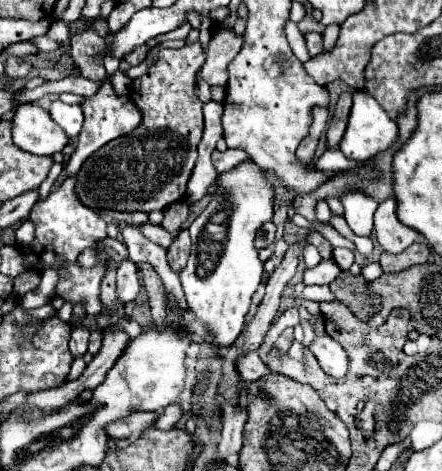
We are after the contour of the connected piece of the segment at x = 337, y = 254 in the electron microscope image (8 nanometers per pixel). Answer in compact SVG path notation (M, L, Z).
M335 248L333 260L339 264L341 270L349 270L349 266L353 264L353 252L349 248Z

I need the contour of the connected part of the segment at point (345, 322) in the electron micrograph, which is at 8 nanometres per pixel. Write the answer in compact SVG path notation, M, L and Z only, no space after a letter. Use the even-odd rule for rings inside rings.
M333 300L333 302L319 302L323 320L325 320L325 330L327 334L337 340L349 354L349 372L351 376L383 376L387 374L395 364L397 364L397 356L403 350L405 342L407 342L407 334L409 334L409 316L405 312L393 312L387 322L379 328L371 328L369 324L361 322L347 306L343 306L341 302Z

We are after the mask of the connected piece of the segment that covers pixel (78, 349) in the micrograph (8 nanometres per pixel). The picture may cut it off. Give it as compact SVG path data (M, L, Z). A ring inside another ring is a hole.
M75 326L75 330L71 332L71 340L69 340L69 350L73 358L83 356L87 352L87 342L89 342L89 330L83 326Z

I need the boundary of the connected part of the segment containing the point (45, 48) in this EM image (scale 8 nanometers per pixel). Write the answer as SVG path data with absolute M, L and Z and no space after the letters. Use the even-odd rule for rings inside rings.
M39 36L39 38L35 38L35 44L37 44L37 48L41 50L41 52L55 52L55 50L59 50L61 48L61 44L59 42L55 42L55 40L51 40L51 38L47 38L47 36Z

